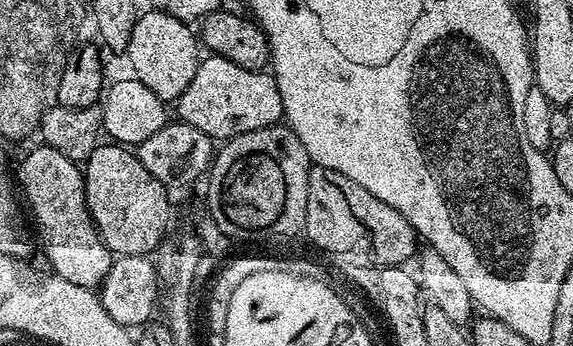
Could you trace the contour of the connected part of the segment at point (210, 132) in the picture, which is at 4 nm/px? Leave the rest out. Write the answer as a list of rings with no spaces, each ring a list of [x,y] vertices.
[[[208,55],[201,60],[198,71],[194,71],[190,87],[186,87],[186,91],[182,91],[180,98],[174,102],[174,113],[179,120],[190,123],[190,127],[198,127],[198,131],[202,131],[210,138],[227,139],[242,135],[246,131],[264,129],[267,125],[281,124],[284,108],[282,95],[271,72],[238,67],[238,63],[230,63],[230,59]]]

